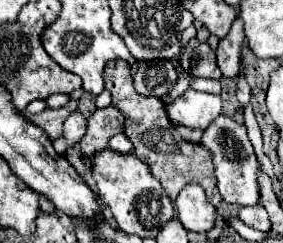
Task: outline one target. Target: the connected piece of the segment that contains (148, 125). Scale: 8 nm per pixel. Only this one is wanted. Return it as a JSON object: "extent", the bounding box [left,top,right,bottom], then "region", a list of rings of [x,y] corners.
{"extent":[106,60,220,206],"region":[[[112,60],[106,66],[106,90],[112,94],[112,106],[116,106],[124,114],[124,134],[134,146],[134,154],[146,162],[154,174],[156,180],[160,180],[162,188],[170,196],[170,200],[176,200],[176,194],[186,186],[186,184],[200,184],[208,196],[208,200],[218,206],[220,204],[220,194],[216,190],[216,176],[214,176],[214,166],[212,160],[208,158],[208,152],[200,144],[186,142],[172,122],[168,120],[166,114],[166,104],[156,98],[156,96],[140,96],[134,92],[130,80],[130,72],[124,60]]]}

